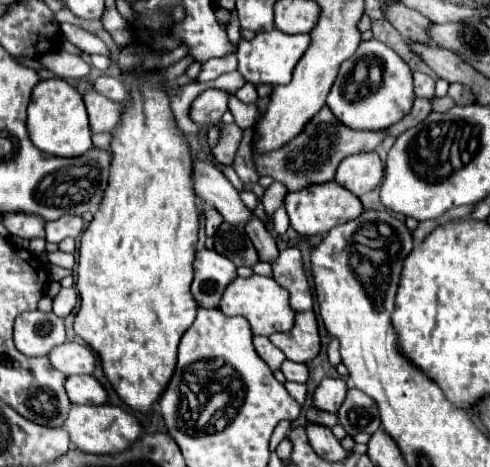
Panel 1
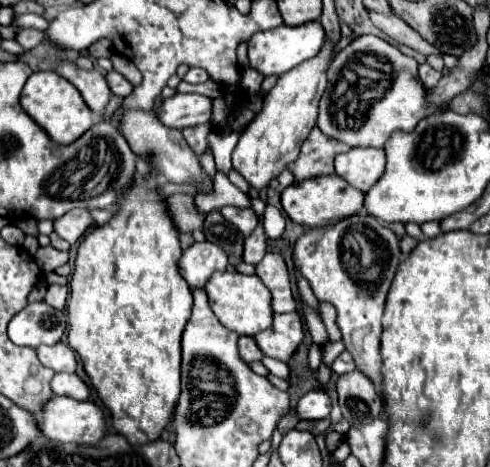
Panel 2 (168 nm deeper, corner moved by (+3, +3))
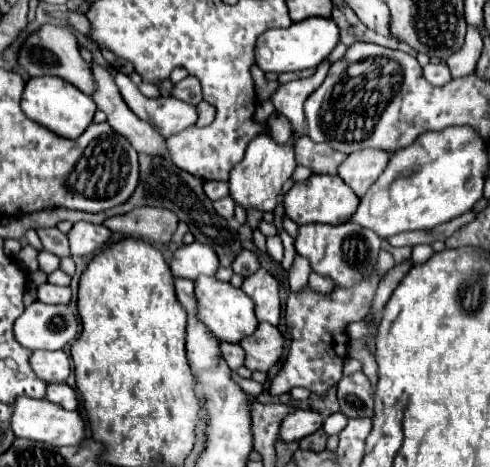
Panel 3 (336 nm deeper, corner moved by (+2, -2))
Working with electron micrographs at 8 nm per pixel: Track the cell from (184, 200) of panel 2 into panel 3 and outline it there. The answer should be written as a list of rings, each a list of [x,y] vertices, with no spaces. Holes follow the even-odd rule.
[[[134,208],[128,214],[112,216],[102,222],[112,232],[120,232],[124,236],[142,238],[152,244],[168,244],[170,236],[176,232],[178,218],[174,212],[166,208]]]

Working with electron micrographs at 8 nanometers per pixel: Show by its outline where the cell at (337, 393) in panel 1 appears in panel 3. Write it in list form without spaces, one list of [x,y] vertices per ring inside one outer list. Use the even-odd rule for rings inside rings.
[[[296,410],[282,420],[278,438],[282,442],[298,442],[304,436],[314,434],[324,424],[324,416],[316,410]]]

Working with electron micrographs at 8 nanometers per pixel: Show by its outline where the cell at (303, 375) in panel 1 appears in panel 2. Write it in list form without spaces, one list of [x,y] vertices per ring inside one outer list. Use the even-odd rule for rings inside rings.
[[[265,357],[265,359],[263,359],[263,365],[269,369],[271,375],[277,375],[277,377],[281,377],[281,379],[289,379],[289,375],[291,375],[287,363],[283,363],[283,361],[277,361],[277,359],[269,359],[269,357]]]

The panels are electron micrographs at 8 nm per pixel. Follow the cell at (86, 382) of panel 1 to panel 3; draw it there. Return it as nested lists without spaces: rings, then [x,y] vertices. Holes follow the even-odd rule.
[[[48,384],[46,400],[54,402],[54,404],[60,404],[66,410],[76,410],[78,408],[76,392],[68,384]]]

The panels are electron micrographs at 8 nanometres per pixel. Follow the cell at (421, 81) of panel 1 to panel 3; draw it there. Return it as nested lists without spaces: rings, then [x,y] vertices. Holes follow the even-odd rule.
[[[430,62],[430,64],[426,64],[424,66],[424,78],[430,84],[434,84],[434,86],[444,86],[444,84],[448,84],[452,80],[450,70],[448,70],[448,66],[444,62],[438,62],[438,64]]]

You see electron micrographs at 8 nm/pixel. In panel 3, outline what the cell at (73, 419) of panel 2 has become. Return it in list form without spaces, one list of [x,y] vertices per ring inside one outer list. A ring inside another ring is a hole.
[[[28,396],[16,398],[12,406],[14,406],[14,414],[10,420],[10,428],[16,438],[30,438],[36,442],[52,444],[52,446],[74,446],[74,444],[80,444],[86,436],[86,424],[76,410],[70,412],[70,410],[64,410],[62,406],[48,402],[46,398],[34,400]]]

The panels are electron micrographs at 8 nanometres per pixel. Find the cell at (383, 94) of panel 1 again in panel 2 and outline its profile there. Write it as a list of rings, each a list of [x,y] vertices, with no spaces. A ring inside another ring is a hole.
[[[361,35],[341,49],[327,75],[329,85],[319,101],[317,127],[351,147],[383,147],[393,131],[413,131],[423,117],[433,113],[425,105],[425,87],[417,77],[417,61],[377,35]],[[345,65],[367,65],[373,73],[359,73],[357,83],[341,91],[339,75]]]

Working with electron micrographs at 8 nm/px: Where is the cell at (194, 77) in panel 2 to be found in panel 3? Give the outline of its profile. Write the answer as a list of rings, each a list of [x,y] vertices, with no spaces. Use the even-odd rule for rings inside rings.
[[[186,76],[178,84],[174,84],[174,88],[170,90],[170,96],[178,98],[178,100],[184,100],[184,102],[188,102],[192,106],[196,106],[202,100],[198,78],[196,76]]]

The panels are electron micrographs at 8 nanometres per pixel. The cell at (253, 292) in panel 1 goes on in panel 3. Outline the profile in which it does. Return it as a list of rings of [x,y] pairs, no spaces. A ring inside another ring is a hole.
[[[202,276],[194,282],[194,296],[196,296],[196,318],[220,340],[220,342],[240,342],[244,336],[252,334],[258,326],[254,318],[254,302],[240,290],[230,286],[228,282],[218,282],[212,276]]]

